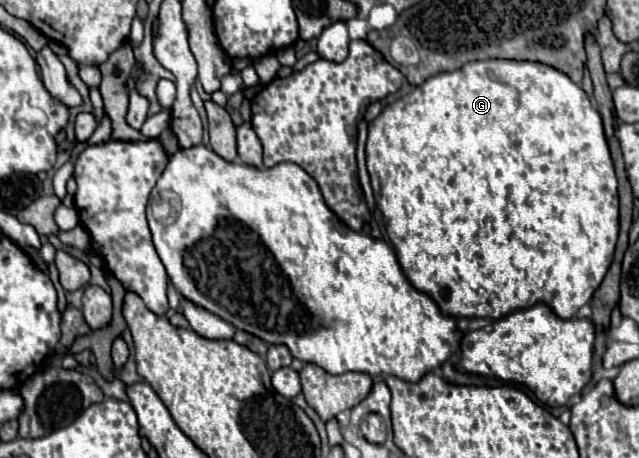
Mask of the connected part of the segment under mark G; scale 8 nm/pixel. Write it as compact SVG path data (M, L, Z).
M495 58L469 62L459 70L435 74L381 110L381 114L369 124L365 152L375 200L383 214L389 240L395 244L397 260L407 280L419 292L429 294L443 314L455 318L499 318L511 310L533 306L533 296L553 296L549 306L559 318L567 320L591 300L593 292L607 274L619 233L617 178L599 112L593 108L585 90L561 70L541 62Z

